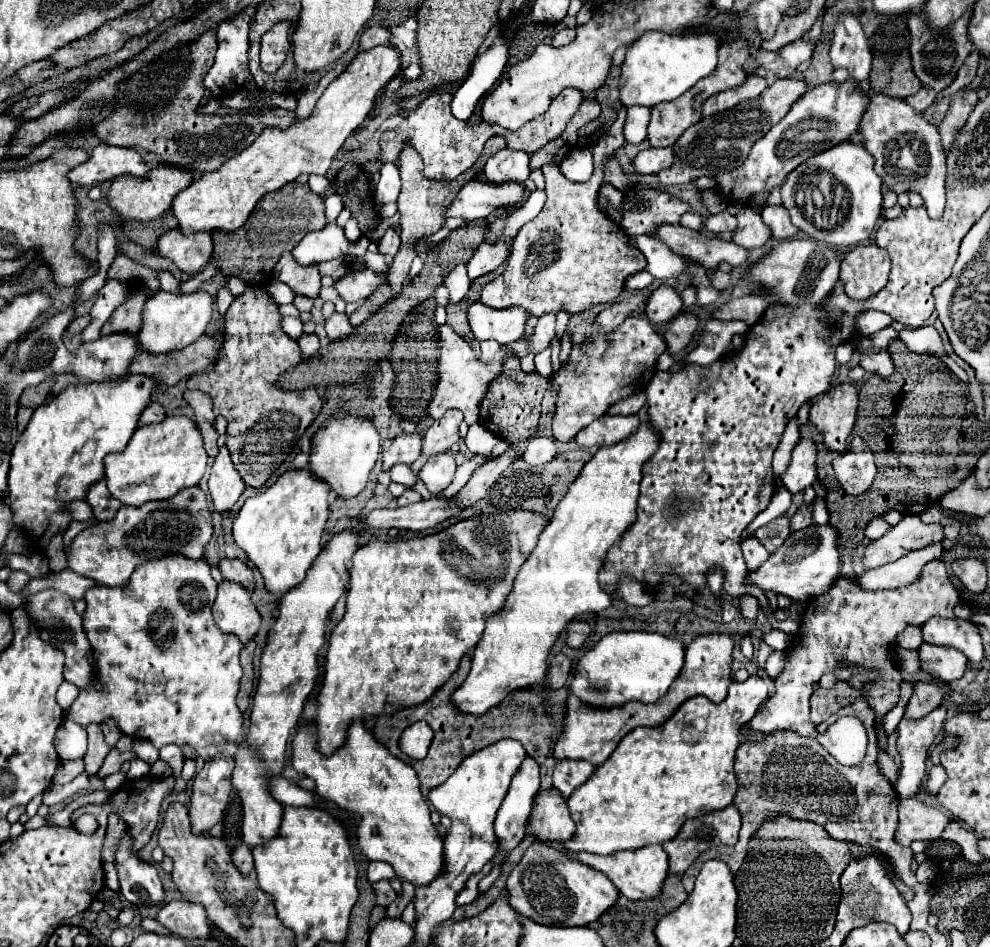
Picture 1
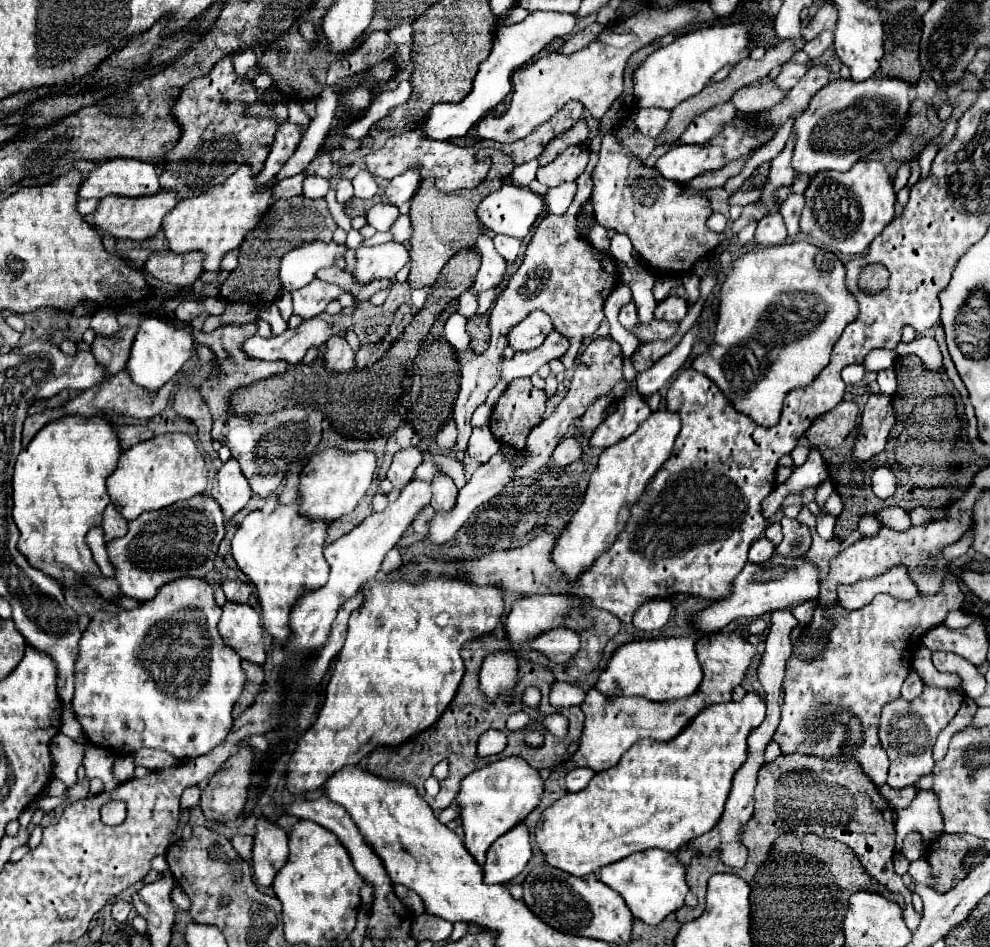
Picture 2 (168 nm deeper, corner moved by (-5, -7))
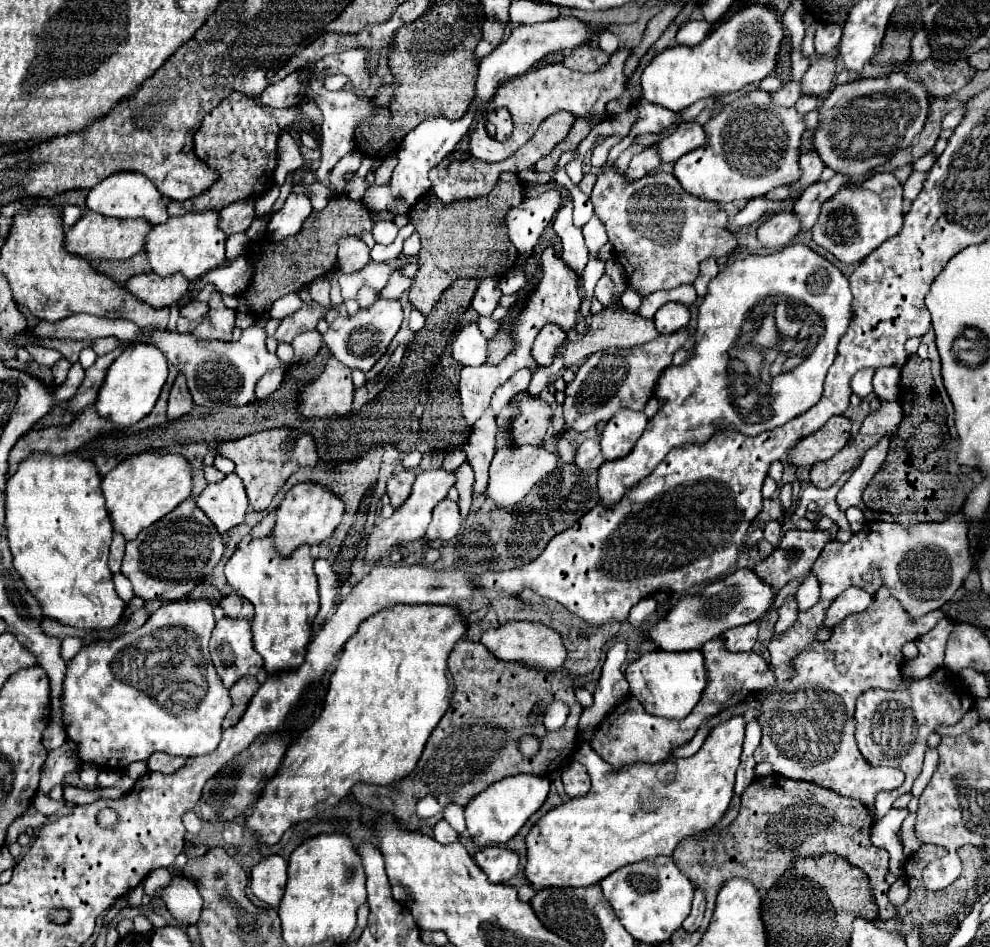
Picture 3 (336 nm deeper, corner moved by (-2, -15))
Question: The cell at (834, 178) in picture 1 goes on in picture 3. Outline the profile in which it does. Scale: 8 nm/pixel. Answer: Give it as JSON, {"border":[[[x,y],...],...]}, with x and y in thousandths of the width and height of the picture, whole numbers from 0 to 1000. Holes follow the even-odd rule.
{"border":[[[886,183],[868,195],[858,193],[837,210],[821,240],[821,254],[852,278],[868,278],[912,240],[912,195],[902,183]]]}

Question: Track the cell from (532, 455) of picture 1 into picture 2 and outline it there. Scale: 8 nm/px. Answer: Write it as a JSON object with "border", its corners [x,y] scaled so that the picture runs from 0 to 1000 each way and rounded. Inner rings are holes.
{"border":[[[568,464],[568,468],[564,468],[564,472],[558,476],[556,487],[562,493],[572,493],[576,489],[580,489],[582,485],[586,485],[588,476],[586,476],[586,468],[582,464]]]}

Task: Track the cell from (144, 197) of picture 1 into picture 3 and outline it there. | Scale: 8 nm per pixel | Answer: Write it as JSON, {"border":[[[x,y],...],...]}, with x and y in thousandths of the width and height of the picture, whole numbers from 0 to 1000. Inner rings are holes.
{"border":[[[88,223],[80,233],[66,246],[66,263],[72,269],[78,269],[88,276],[96,273],[130,273],[144,263],[146,248],[153,244],[153,238],[146,231],[116,231],[104,229],[100,225]]]}

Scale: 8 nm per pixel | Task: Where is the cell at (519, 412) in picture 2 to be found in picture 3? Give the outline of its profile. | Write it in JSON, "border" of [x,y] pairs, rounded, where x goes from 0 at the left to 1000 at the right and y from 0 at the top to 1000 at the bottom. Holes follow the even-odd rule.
{"border":[[[524,415],[518,423],[526,432],[526,438],[516,447],[520,470],[530,470],[530,468],[544,470],[553,457],[555,445],[559,442],[557,430],[553,428],[553,423],[536,419],[532,415]]]}

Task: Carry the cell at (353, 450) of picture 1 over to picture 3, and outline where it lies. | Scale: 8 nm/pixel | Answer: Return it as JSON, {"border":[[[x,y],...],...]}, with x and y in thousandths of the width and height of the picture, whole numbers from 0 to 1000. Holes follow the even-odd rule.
{"border":[[[318,510],[298,512],[288,523],[288,527],[284,529],[284,533],[280,535],[280,542],[278,542],[280,550],[274,561],[274,569],[278,573],[278,580],[284,584],[284,588],[292,588],[302,576],[326,573],[330,567],[334,567],[334,563],[342,554],[346,540],[348,540],[346,529],[342,525],[338,525],[336,521],[332,521],[328,514],[318,512]]]}

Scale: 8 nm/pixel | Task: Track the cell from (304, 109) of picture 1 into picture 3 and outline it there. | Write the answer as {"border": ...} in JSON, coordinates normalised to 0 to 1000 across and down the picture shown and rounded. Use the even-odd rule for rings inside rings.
{"border":[[[247,210],[241,214],[229,216],[221,225],[221,242],[225,242],[227,248],[237,248],[241,244],[249,244],[256,229],[258,229],[256,216],[258,216],[256,210]]]}

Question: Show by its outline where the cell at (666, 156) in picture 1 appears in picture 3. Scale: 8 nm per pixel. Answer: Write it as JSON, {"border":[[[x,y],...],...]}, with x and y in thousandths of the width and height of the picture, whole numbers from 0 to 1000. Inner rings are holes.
{"border":[[[763,94],[738,107],[711,131],[714,151],[686,166],[680,185],[694,204],[712,212],[736,214],[771,208],[783,197],[809,189],[807,164],[813,136],[813,124],[803,113],[787,113],[779,109],[777,98]]]}

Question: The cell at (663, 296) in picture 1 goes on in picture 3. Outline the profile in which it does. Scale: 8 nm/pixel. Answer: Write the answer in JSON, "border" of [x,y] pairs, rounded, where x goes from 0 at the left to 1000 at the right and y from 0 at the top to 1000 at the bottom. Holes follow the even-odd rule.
{"border":[[[672,320],[660,335],[660,341],[666,352],[682,352],[696,341],[696,326],[688,320]]]}

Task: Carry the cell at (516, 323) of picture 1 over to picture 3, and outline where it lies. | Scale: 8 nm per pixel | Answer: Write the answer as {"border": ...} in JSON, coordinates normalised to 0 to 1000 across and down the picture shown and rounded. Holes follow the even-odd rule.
{"border":[[[551,343],[538,362],[538,377],[546,388],[555,388],[561,381],[563,366],[573,358],[573,352],[563,343]]]}

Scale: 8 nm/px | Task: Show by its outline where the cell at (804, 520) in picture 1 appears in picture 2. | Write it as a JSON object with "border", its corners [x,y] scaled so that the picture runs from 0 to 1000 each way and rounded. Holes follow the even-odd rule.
{"border":[[[790,548],[790,561],[792,561],[792,571],[784,578],[786,586],[796,586],[796,588],[810,588],[818,580],[818,561],[814,554],[806,552],[804,548]]]}

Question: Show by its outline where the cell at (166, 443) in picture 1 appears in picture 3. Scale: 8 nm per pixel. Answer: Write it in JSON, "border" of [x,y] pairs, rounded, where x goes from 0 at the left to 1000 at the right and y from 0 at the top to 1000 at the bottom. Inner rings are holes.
{"border":[[[142,478],[142,480],[134,480],[122,487],[102,508],[110,548],[114,552],[114,561],[122,563],[128,571],[134,571],[140,565],[140,561],[148,559],[151,554],[155,554],[157,550],[173,542],[181,531],[191,527],[193,512],[195,512],[193,491],[183,480]]]}

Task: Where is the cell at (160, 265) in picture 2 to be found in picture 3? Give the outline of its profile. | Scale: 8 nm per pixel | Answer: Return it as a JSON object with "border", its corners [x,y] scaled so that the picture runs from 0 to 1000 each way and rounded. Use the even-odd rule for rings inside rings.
{"border":[[[144,288],[144,290],[132,293],[126,299],[126,305],[132,307],[132,312],[142,316],[144,320],[157,326],[163,326],[163,324],[177,322],[189,309],[191,297],[183,288],[177,288],[171,293]]]}

